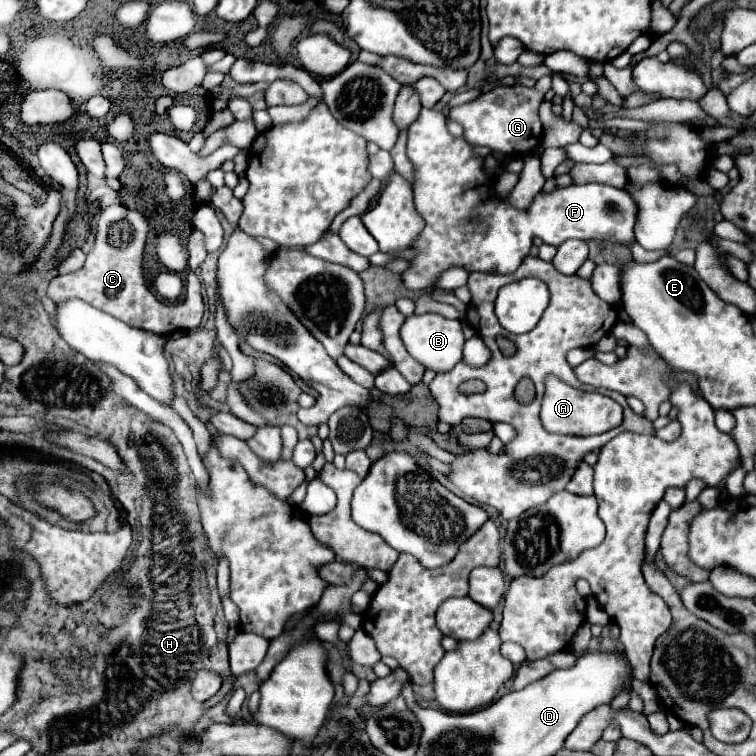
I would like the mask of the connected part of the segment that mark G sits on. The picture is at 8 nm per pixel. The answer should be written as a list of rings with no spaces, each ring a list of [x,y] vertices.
[[[551,75],[541,77],[535,87],[521,87],[521,85],[495,87],[477,97],[475,101],[453,107],[449,111],[449,119],[463,125],[465,141],[471,145],[489,147],[493,153],[501,155],[531,153],[541,143],[543,127],[539,123],[537,109],[549,89],[551,89]]]

